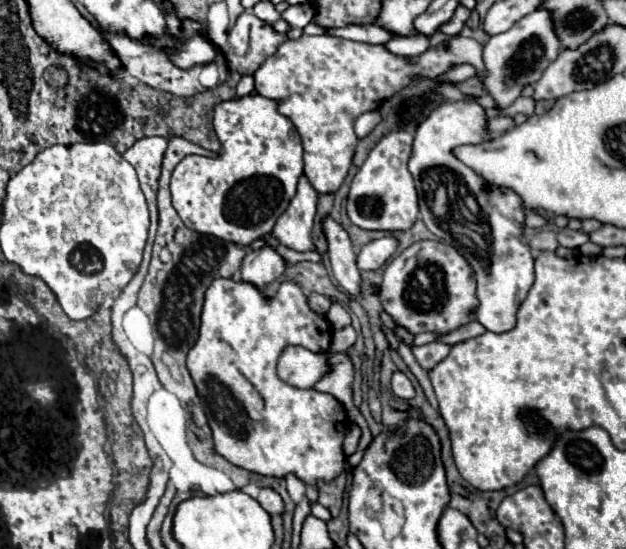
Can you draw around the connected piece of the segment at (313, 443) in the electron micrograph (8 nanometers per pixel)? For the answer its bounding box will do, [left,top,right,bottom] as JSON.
[188,278,350,484]

